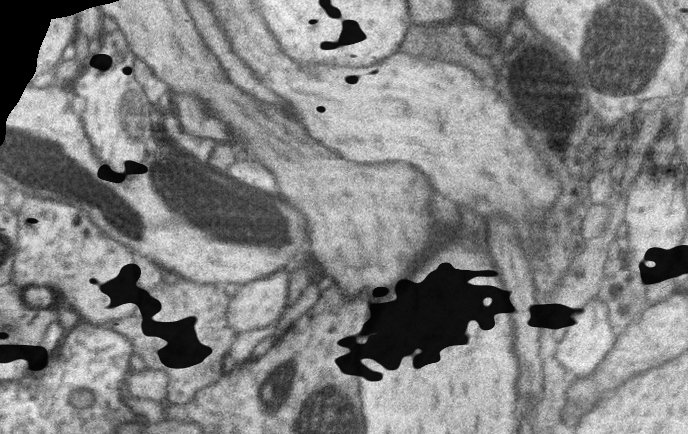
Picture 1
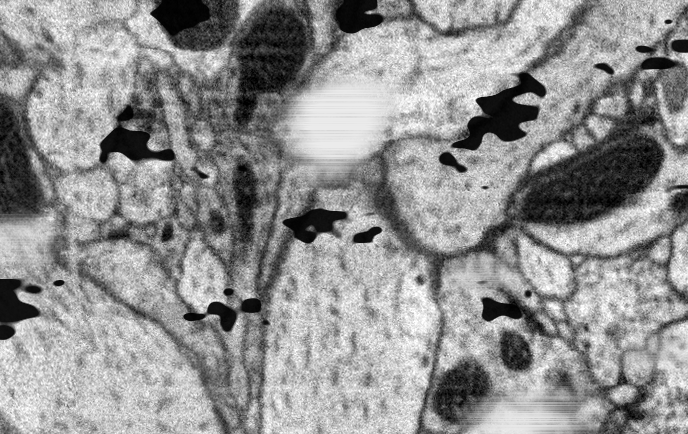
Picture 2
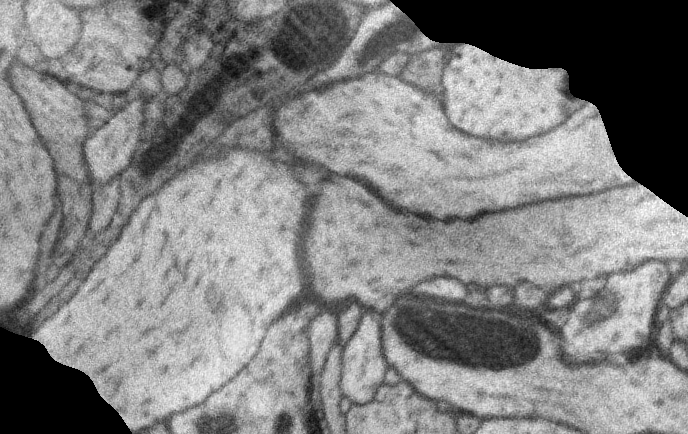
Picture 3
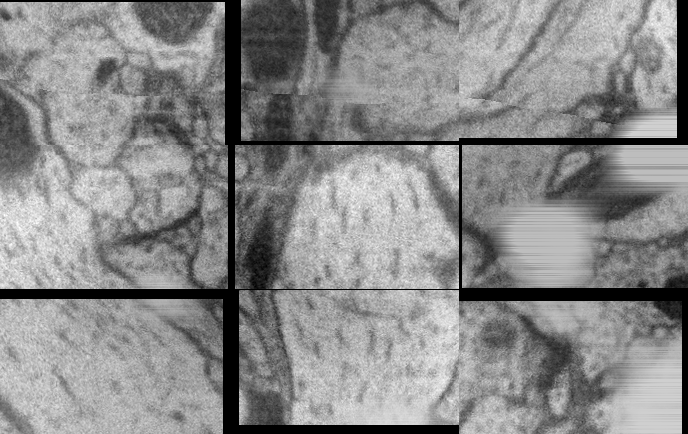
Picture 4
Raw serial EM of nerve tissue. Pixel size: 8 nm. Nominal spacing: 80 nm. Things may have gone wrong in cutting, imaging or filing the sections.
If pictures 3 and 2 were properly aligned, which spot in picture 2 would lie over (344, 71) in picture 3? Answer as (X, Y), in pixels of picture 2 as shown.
(323, 54)

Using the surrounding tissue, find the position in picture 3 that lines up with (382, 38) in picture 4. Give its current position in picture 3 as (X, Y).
(390, 100)

